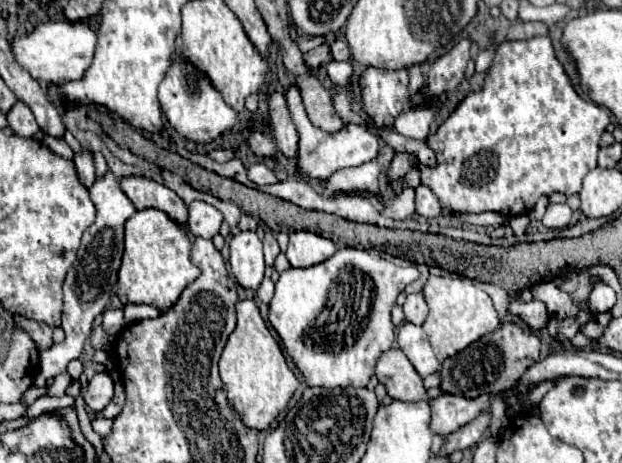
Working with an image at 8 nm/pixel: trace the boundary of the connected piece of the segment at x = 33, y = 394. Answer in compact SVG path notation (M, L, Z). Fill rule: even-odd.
M33 385L24 393L22 397L22 404L31 405L31 403L34 403L39 397L45 396L46 392L47 392L46 386L38 387L36 385Z

